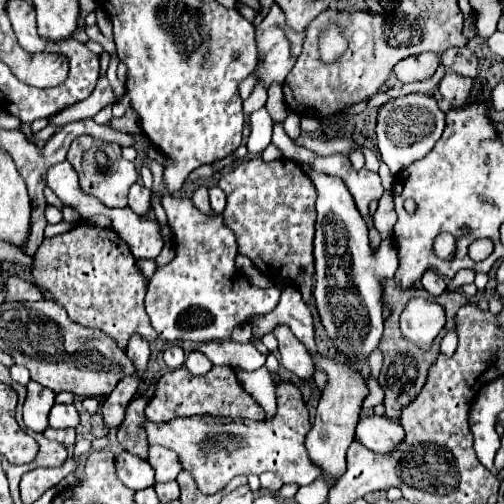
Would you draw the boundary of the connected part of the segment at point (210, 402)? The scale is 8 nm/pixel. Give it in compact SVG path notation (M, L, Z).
M186 367L166 373L156 387L152 401L146 407L146 419L152 423L172 421L176 417L194 417L194 415L212 415L212 417L246 417L254 421L264 421L264 409L256 403L252 395L244 391L238 383L232 367L212 367L206 375L196 377Z

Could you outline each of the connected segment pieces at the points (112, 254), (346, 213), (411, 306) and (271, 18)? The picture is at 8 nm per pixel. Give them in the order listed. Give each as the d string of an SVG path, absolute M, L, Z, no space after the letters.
M76 225L72 231L44 239L34 255L34 279L50 293L54 301L64 305L72 321L84 327L102 329L114 337L120 347L128 345L132 333L140 333L148 341L158 335L144 311L146 279L136 267L136 259L114 229L92 225Z
M310 167L308 171L316 185L316 239L314 239L314 299L328 337L346 359L368 359L378 347L384 331L382 319L382 279L394 277L398 269L396 243L384 239L380 249L374 253L368 241L368 227L354 205L354 199L338 177L318 173Z
M412 299L400 317L400 329L404 337L422 349L428 349L432 345L434 337L442 331L444 325L444 309L438 303L426 299Z
M274 3L256 27L258 51L264 55L264 63L258 69L258 81L262 79L266 87L270 83L284 83L284 77L302 53L304 37L304 31L288 29L283 11Z

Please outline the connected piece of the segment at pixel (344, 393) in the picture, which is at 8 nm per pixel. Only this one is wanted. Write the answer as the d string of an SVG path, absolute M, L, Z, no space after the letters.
M316 355L314 365L326 373L328 383L322 391L322 399L316 409L312 431L306 437L306 449L312 461L324 471L328 479L342 477L346 469L346 451L350 443L354 441L354 429L356 429L356 421L360 421L362 401L368 395L368 383L366 383L366 377L360 373L360 369L348 361L338 361L338 359Z

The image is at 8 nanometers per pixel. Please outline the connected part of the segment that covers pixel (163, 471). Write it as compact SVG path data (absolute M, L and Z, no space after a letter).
M150 445L150 457L148 463L156 471L156 481L172 481L182 471L182 465L174 451L162 447L162 445Z

